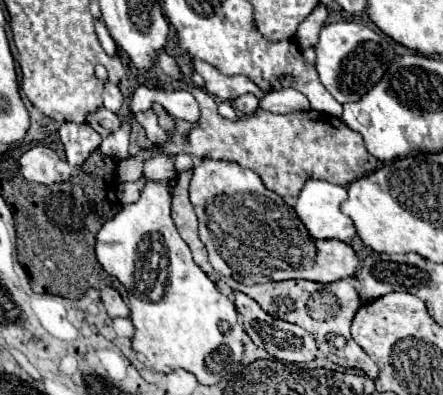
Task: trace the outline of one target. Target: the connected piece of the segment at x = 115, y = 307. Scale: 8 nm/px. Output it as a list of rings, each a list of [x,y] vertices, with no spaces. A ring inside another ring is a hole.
[[[106,287],[106,289],[100,291],[100,295],[102,295],[102,303],[104,303],[104,307],[106,307],[106,311],[108,311],[108,315],[112,319],[114,317],[130,317],[130,309],[122,301],[122,297],[120,297],[120,293],[116,289]]]

